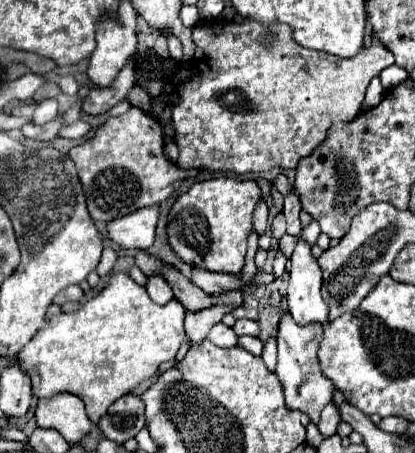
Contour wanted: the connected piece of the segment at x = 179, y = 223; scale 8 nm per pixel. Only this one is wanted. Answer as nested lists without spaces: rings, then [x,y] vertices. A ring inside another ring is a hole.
[[[210,178],[196,182],[172,206],[168,216],[168,242],[176,256],[188,264],[212,272],[238,274],[244,266],[246,238],[252,230],[252,212],[260,200],[260,188],[254,180]]]

